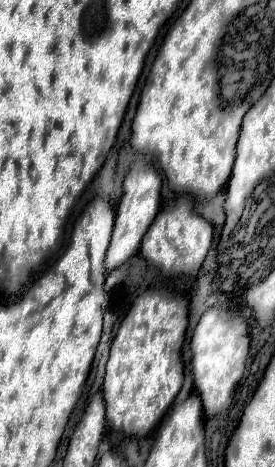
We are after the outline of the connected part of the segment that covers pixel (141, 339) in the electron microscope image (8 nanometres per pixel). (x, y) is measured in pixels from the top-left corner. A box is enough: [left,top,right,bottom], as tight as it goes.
[102,291,188,437]

